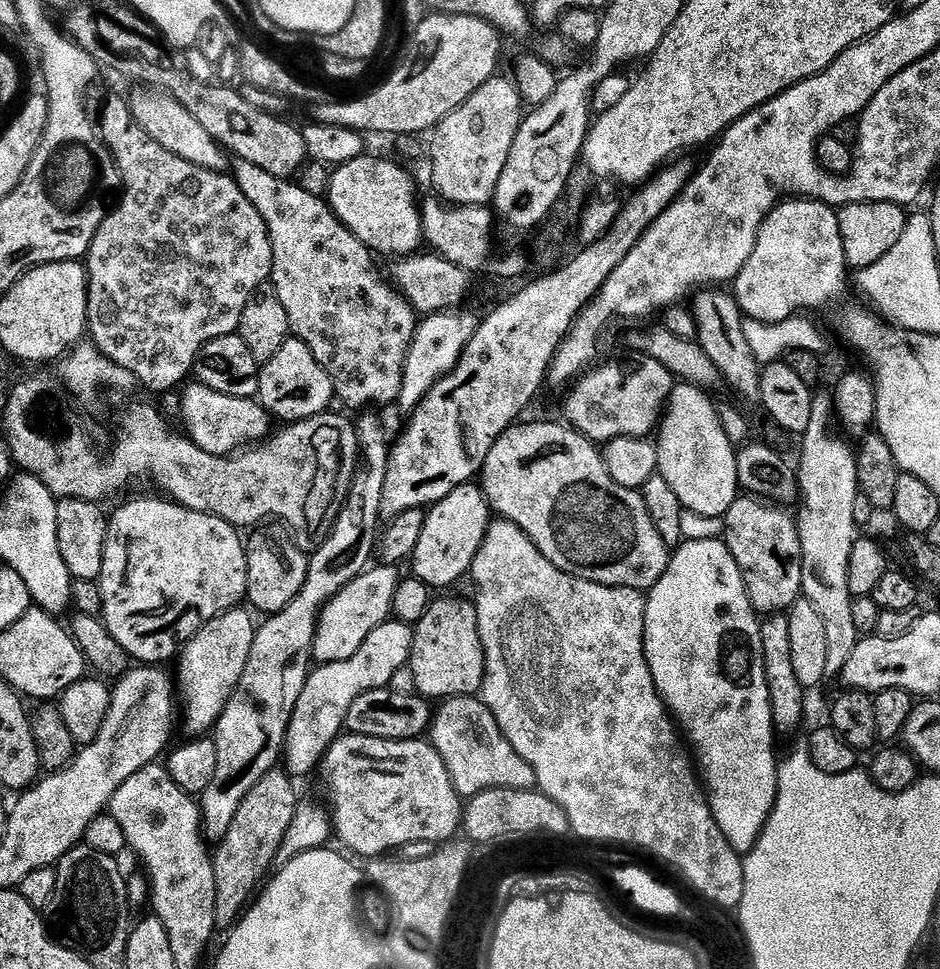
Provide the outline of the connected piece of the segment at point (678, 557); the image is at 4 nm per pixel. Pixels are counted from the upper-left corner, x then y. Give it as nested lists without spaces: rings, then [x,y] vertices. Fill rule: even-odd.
[[[720,538],[685,539],[671,553],[667,570],[646,596],[644,657],[648,659],[654,686],[690,748],[692,743],[691,751],[706,789],[708,805],[718,822],[718,830],[726,834],[726,842],[741,854],[751,852],[776,804],[778,756],[776,760],[760,625],[758,613],[752,608],[738,570],[738,562],[734,562],[730,550]]]

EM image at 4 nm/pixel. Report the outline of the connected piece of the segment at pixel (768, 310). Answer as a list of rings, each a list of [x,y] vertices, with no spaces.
[[[788,198],[783,202],[776,205],[773,208],[770,215],[765,218],[760,227],[760,233],[756,239],[756,249],[754,254],[750,254],[750,258],[746,262],[746,266],[740,272],[740,275],[736,277],[734,281],[734,297],[737,303],[740,305],[740,311],[743,312],[745,317],[753,320],[761,320],[767,324],[773,324],[774,322],[782,322],[786,318],[803,313],[805,310],[812,310],[808,308],[824,308],[831,300],[836,300],[844,292],[844,283],[848,280],[850,275],[850,269],[844,260],[844,247],[842,246],[842,234],[840,233],[840,218],[837,209],[830,208],[826,204],[819,204],[816,200],[806,200],[803,198]]]

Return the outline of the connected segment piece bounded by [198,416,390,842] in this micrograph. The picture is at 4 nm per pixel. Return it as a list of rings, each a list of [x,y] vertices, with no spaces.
[[[364,416],[357,419],[355,425],[362,467],[350,481],[348,498],[336,525],[320,549],[311,553],[306,582],[294,602],[281,612],[269,615],[265,619],[268,621],[257,627],[250,658],[246,658],[246,670],[242,670],[242,678],[216,723],[214,739],[218,746],[218,766],[214,769],[214,782],[206,786],[204,795],[198,800],[202,831],[209,841],[219,842],[223,838],[246,794],[250,794],[256,783],[281,763],[294,706],[298,706],[298,698],[302,698],[302,690],[314,664],[312,647],[320,611],[350,581],[358,578],[373,559],[382,528],[380,507],[382,490],[386,486],[390,439],[383,422],[376,416]]]

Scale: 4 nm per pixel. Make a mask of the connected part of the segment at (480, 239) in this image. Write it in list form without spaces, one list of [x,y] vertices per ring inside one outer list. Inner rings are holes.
[[[439,198],[424,200],[420,205],[420,221],[424,231],[424,244],[427,245],[435,255],[441,256],[446,262],[454,262],[454,266],[464,268],[470,274],[476,274],[479,268],[488,264],[488,255],[492,252],[492,224],[494,228],[494,212],[488,206],[446,206],[445,201]]]

